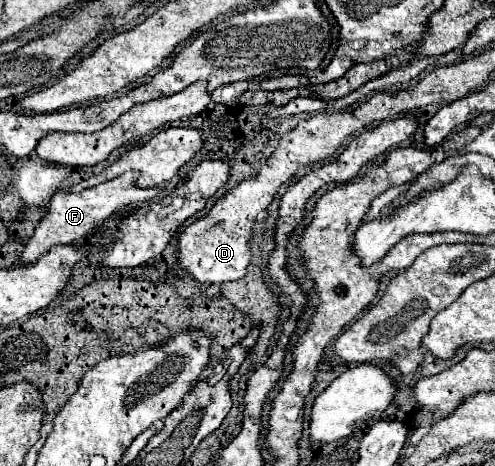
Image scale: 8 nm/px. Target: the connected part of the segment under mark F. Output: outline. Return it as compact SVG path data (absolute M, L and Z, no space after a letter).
M128 171L128 173L124 173L112 181L100 183L100 185L84 189L80 193L56 191L52 201L50 201L50 213L38 223L34 237L26 243L24 255L20 257L20 261L22 263L36 263L44 253L50 251L50 247L62 245L62 243L72 243L72 241L86 237L88 233L96 231L108 217L112 217L114 213L118 213L126 205L150 201L150 199L160 195L160 191L162 191L160 187L148 187L148 189L138 187L138 177L140 177L138 171Z

